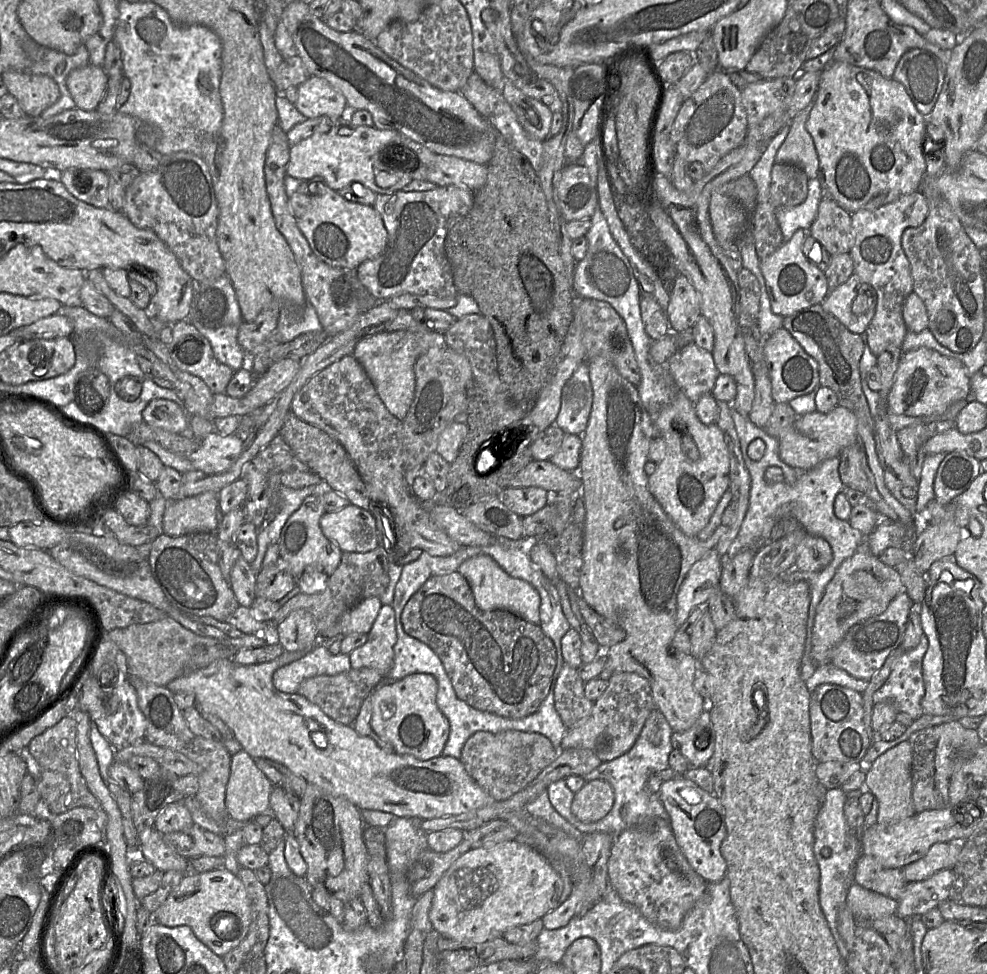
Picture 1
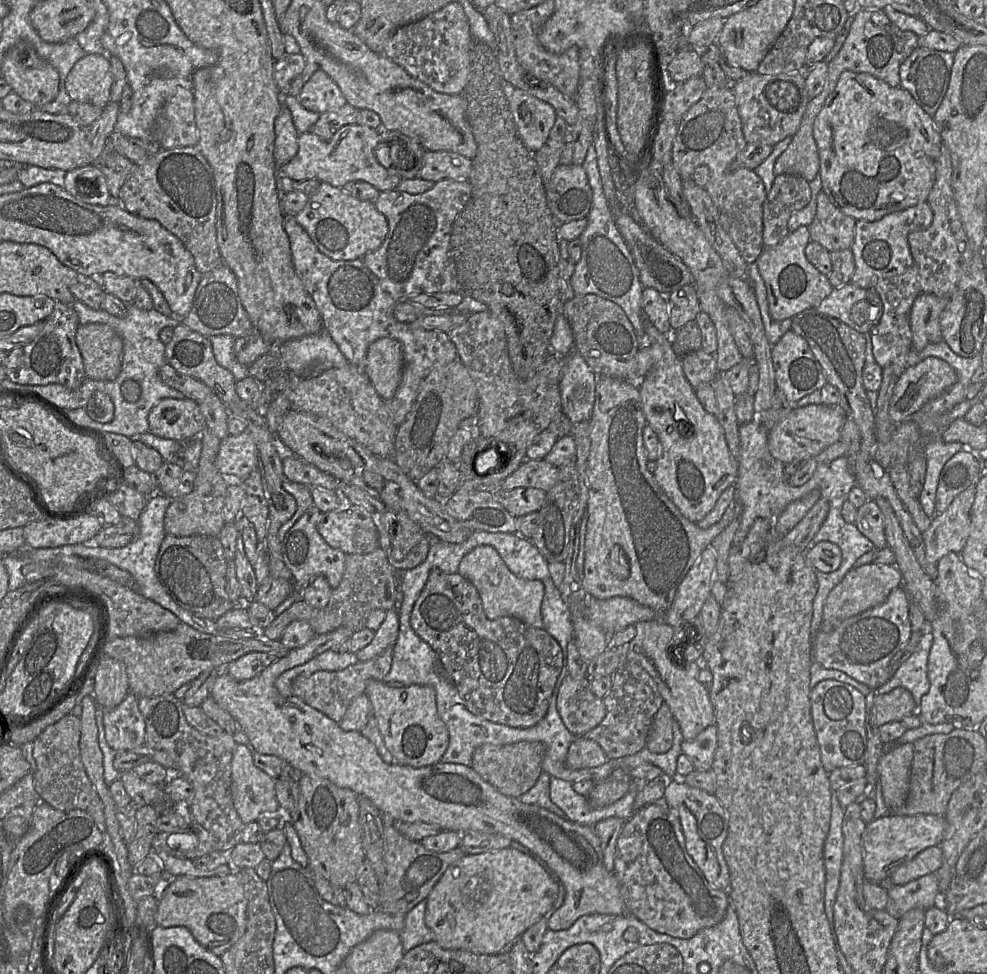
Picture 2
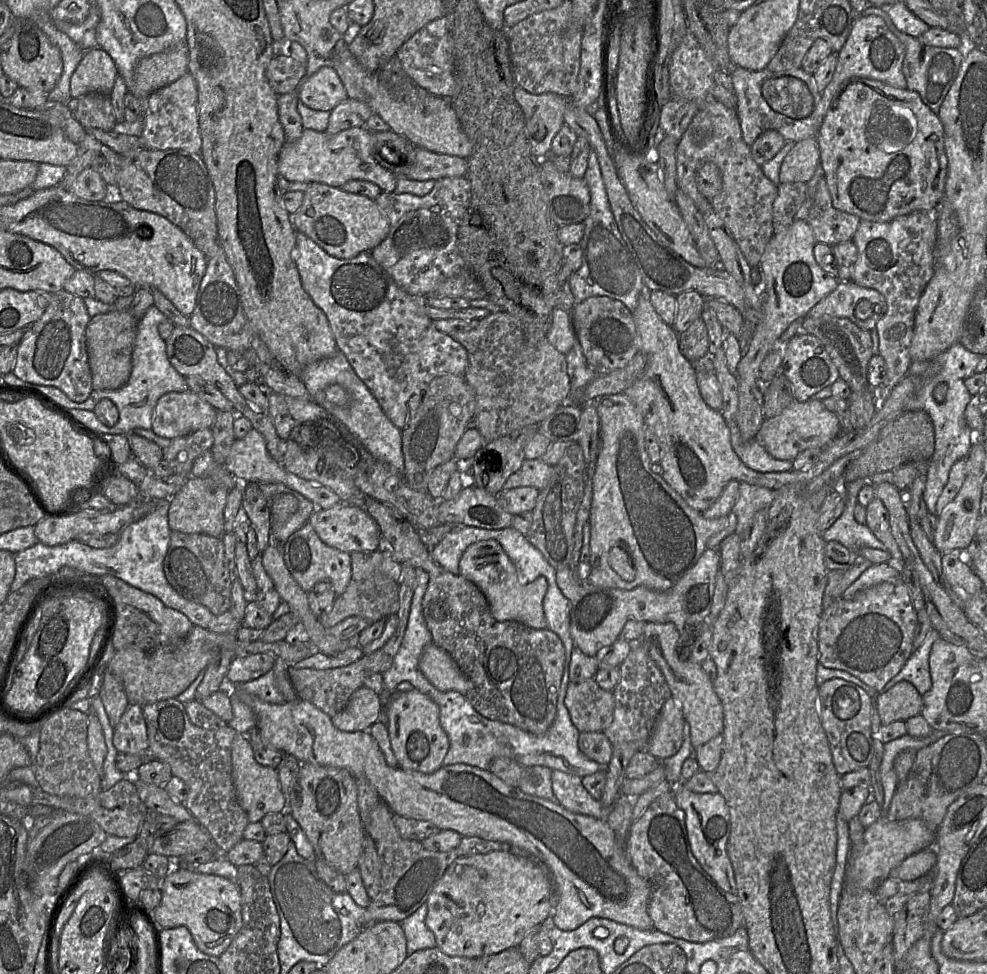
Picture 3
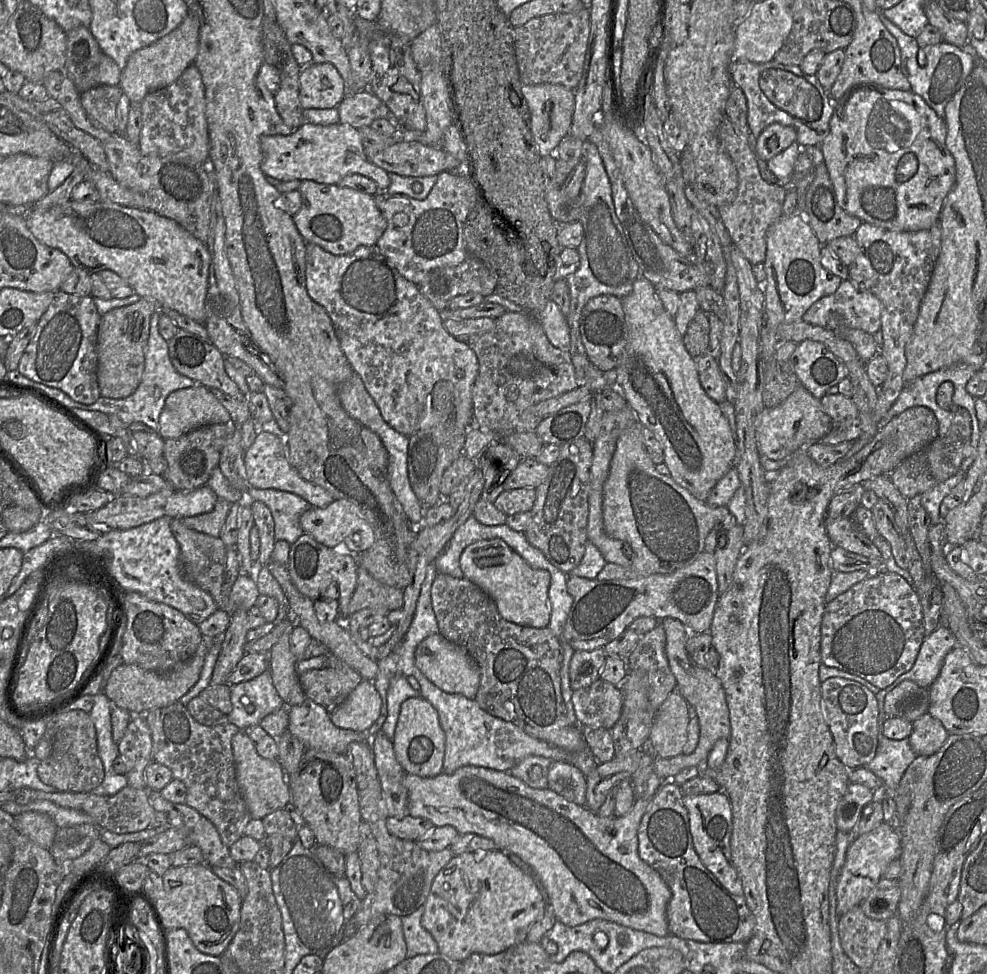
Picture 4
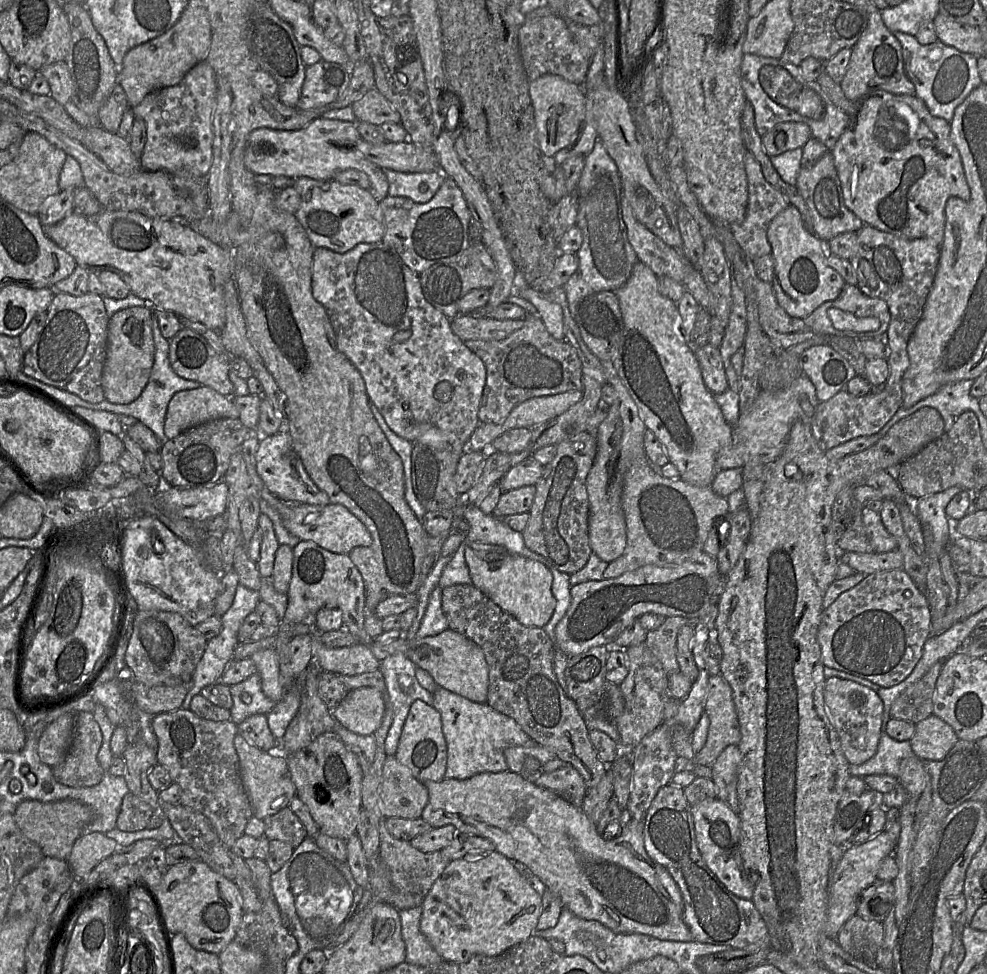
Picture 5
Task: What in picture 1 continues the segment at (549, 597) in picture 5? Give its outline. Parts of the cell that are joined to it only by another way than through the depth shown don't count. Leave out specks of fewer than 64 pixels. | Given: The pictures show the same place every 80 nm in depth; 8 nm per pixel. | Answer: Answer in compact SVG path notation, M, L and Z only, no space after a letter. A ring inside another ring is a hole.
M477 555L465 560L458 568L469 583L477 606L484 611L506 610L522 619L539 625L540 595L528 582L509 576L489 555Z

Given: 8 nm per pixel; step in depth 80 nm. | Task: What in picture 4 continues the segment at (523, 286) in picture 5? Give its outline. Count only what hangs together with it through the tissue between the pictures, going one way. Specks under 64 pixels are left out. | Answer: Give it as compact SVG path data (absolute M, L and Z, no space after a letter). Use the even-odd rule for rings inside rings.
M549 301L536 318L542 325L550 343L562 350L570 349L570 329L566 316L553 301Z

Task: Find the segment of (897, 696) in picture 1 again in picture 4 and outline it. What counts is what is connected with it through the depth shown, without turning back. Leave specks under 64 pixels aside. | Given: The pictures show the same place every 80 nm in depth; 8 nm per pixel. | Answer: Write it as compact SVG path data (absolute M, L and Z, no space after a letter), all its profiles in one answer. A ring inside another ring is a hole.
M940 624L932 633L925 636L912 668L888 687L877 688L875 697L878 702L878 719L881 722L881 729L886 720L884 699L887 693L904 680L911 680L921 688L929 688L938 676L945 656L957 645L957 640L951 630Z

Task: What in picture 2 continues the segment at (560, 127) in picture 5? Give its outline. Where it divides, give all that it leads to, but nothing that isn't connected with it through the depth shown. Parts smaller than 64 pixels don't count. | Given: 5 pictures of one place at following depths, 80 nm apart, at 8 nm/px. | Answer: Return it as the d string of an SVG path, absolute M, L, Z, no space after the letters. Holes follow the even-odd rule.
M505 82L503 90L521 141L535 153L549 137L557 117L554 108L509 82Z

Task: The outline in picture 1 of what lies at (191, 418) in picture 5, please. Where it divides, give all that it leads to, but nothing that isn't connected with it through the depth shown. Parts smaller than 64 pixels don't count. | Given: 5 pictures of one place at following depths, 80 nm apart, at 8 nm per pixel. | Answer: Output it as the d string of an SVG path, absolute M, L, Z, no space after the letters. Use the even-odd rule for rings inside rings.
M154 399L142 412L146 424L174 434L183 434L189 426L189 415L177 403Z

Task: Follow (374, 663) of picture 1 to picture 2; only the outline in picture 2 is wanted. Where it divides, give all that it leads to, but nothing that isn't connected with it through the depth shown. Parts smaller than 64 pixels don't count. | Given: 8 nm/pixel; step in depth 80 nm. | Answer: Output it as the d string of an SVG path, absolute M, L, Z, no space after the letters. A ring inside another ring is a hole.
M396 609L386 612L386 618L376 630L371 643L356 653L360 662L368 661L380 655L387 647L394 645L398 639L399 615Z

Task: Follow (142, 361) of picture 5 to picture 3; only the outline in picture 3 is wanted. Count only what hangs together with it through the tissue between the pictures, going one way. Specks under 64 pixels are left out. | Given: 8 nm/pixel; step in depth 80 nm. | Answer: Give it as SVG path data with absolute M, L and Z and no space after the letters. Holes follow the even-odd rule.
M138 287L127 309L99 314L90 319L85 330L85 344L94 390L117 390L128 382L138 323L152 306L154 297L150 290Z

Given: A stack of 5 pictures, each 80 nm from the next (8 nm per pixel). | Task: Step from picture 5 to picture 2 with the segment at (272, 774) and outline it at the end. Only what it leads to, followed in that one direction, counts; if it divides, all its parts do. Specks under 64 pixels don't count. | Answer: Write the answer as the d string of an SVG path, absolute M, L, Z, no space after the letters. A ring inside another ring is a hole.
M236 744L231 768L232 800L243 824L257 821L262 815L279 815L276 781L255 766L249 745Z

